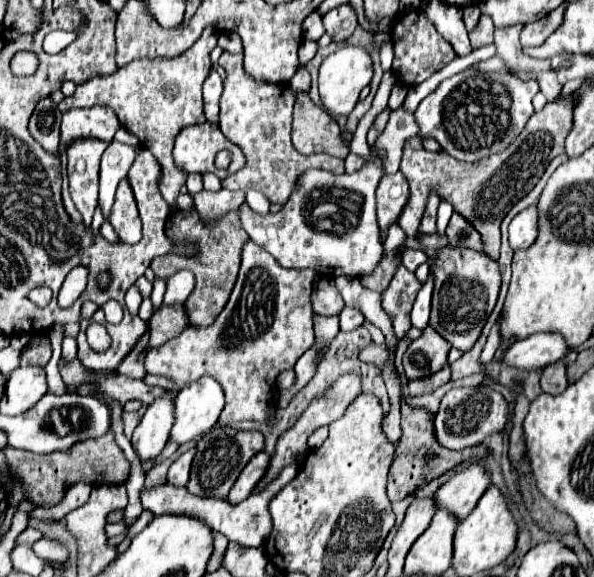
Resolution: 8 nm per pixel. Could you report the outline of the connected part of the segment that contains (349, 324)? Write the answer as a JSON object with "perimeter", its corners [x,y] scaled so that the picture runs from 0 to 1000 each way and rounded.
{"perimeter":[[[579,534],[572,541],[572,572],[579,572],[579,575],[609,565],[609,558],[613,558],[613,544],[599,534]]]}

